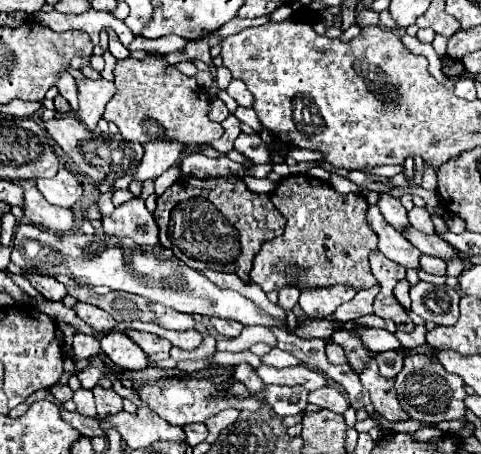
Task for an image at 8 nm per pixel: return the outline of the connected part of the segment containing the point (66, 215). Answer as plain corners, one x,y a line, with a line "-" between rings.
19,180
19,184
25,188
25,218
45,230
67,234
75,230
75,214
67,208
51,206
43,196
39,196
39,190
35,188
33,180

